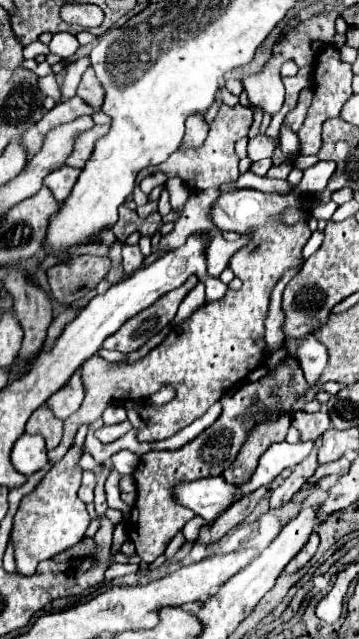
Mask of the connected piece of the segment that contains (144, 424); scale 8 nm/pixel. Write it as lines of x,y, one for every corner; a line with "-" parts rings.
237,189
233,193
223,193
217,203
211,209
211,219
215,221
215,225
221,231
237,231
239,235
249,235
247,245
243,245
233,257
231,257
231,269
241,273
243,279
243,287
239,291
227,291
227,295
221,301
215,303
207,303
201,305
187,321
183,321
161,345
157,345
155,349
151,349
143,359
127,365
127,363
111,363
107,359
103,359
101,355
93,355
91,359
87,359
81,367
81,381
85,387
85,399
79,407
77,413
73,413
71,417
67,417
63,421
63,439
61,443
51,449
49,461
55,463
59,461
67,449
73,443
75,431
81,423
93,423
99,419
99,415
103,413
103,403
109,401
147,401
147,395
155,395
163,385
171,385
175,389
175,399
169,401
167,405
163,405
161,409
149,409
149,415
140,418
140,412
144,412
144,408
149,405
137,407
127,411
127,418
135,429
139,429
139,441
159,441
165,437
171,437
173,433
177,433
179,429
187,427
189,423
193,423
197,417
201,417
215,401
219,401
231,387
235,387
239,381
243,381
253,369
257,369
257,365
266,359
265,348
266,343
263,341
263,321
265,321
265,313
267,313
267,305
269,305
269,293
273,289
273,285
279,281
281,273
289,267
297,267
303,259
301,249
305,247
305,243
311,237
311,229
307,227
307,221
299,221
295,225
283,225
279,215
289,209
301,209
301,197
293,191
289,195
267,195
255,189

